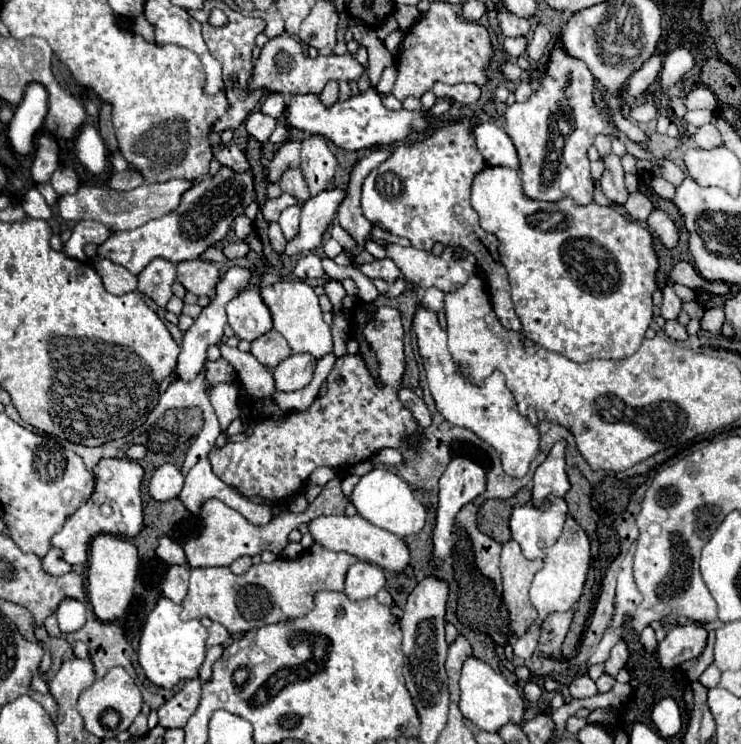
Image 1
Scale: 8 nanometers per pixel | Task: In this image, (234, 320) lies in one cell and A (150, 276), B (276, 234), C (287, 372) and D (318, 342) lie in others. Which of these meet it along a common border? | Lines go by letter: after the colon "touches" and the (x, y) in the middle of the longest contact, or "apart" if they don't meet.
A: apart
B: apart
C: apart
D: touches (267, 307)

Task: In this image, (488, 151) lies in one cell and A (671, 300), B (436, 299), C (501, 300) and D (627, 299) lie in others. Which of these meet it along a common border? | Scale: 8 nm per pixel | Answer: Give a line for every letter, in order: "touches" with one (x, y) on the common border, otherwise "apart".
A: apart
B: apart
C: touches (477, 146)
D: touches (503, 166)

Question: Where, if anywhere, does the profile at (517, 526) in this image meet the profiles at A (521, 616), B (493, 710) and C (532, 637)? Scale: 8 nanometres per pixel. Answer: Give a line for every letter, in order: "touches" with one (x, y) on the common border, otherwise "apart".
A: touches (522, 551)
B: apart
C: touches (561, 530)

